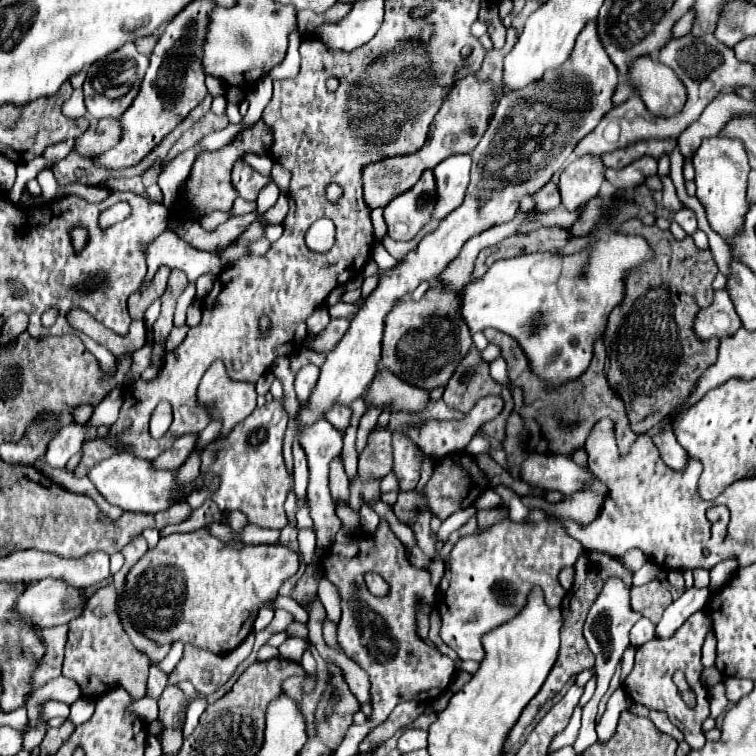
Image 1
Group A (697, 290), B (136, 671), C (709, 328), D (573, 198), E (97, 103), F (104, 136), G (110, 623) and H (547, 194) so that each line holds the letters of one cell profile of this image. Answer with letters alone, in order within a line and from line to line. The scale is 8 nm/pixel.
A
B G
C
D
E
F
H

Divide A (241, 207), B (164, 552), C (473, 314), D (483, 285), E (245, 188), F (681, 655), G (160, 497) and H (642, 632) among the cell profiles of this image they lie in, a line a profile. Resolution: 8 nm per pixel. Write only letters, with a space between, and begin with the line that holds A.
A
B
C D
E
F
G
H

